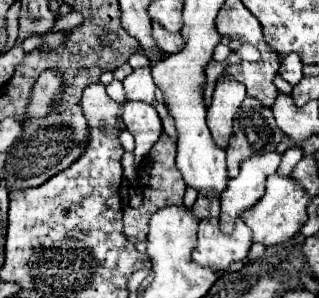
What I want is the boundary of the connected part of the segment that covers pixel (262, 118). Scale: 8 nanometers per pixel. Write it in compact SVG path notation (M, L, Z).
M246 98L234 118L234 134L226 150L228 176L238 176L240 164L246 158L276 150L282 138L284 132L280 132L280 128L276 126L270 108L264 108L254 98Z

